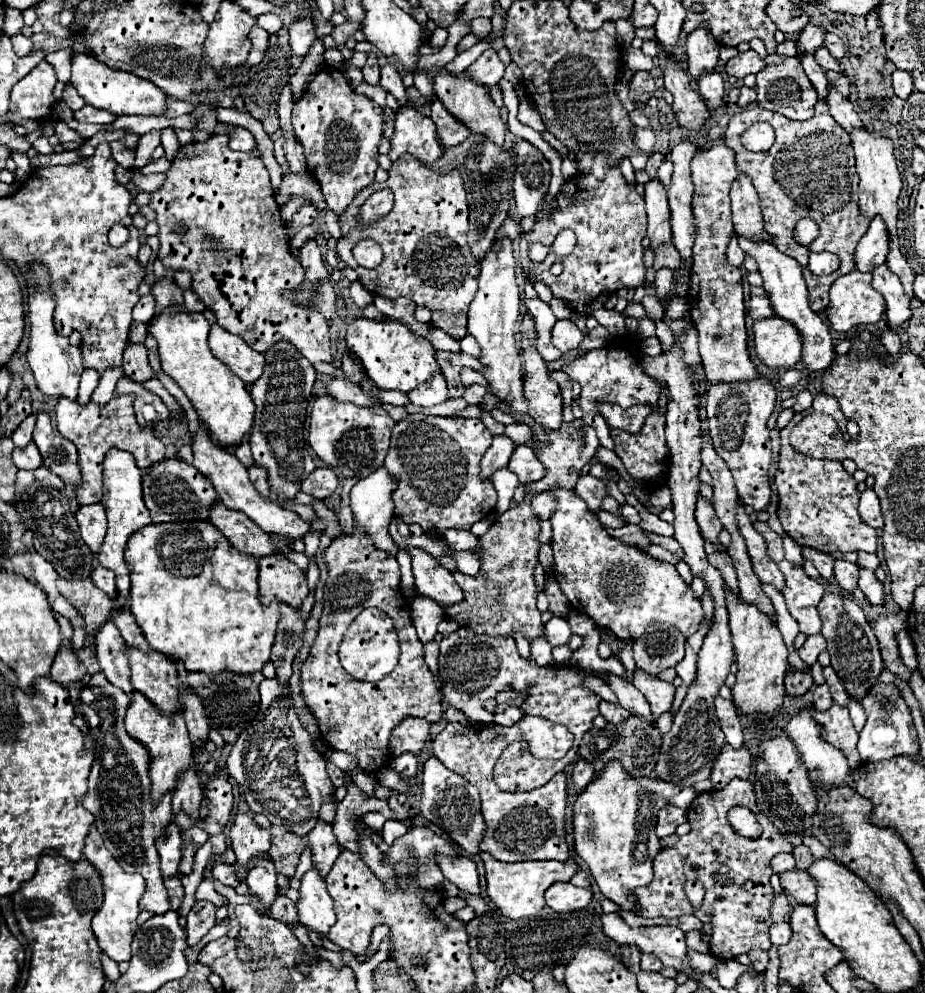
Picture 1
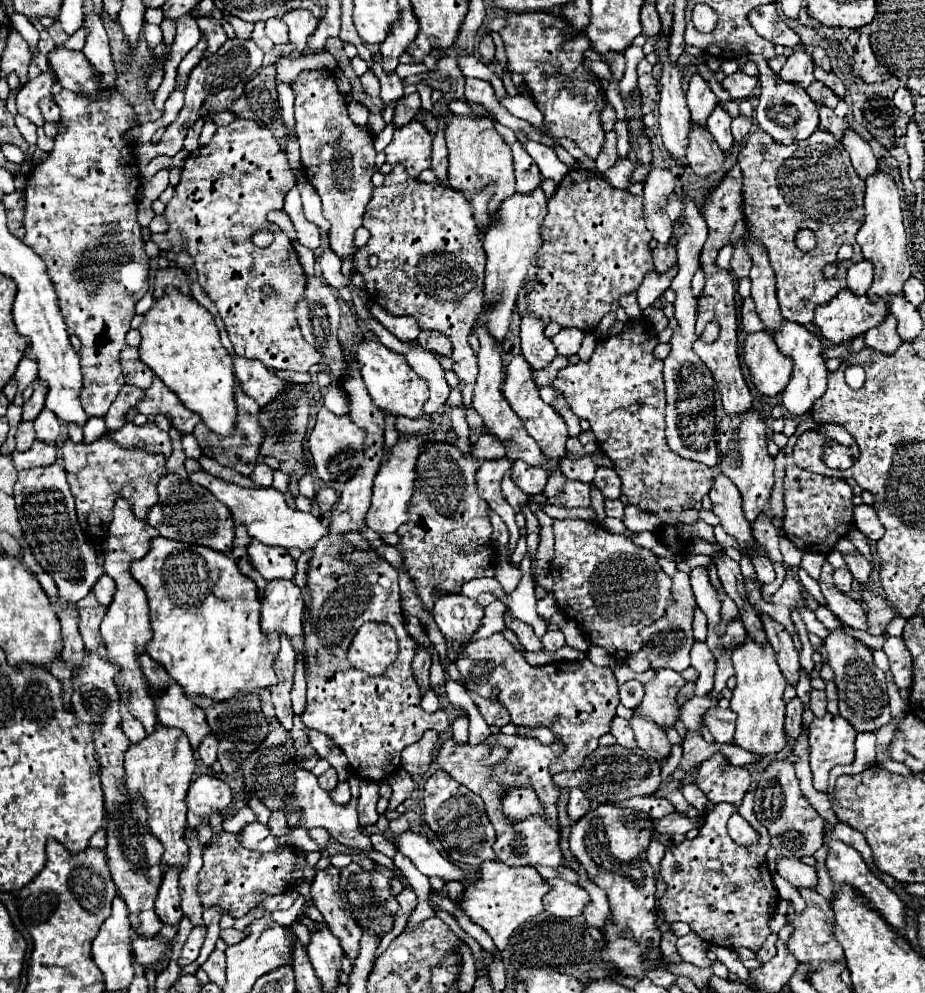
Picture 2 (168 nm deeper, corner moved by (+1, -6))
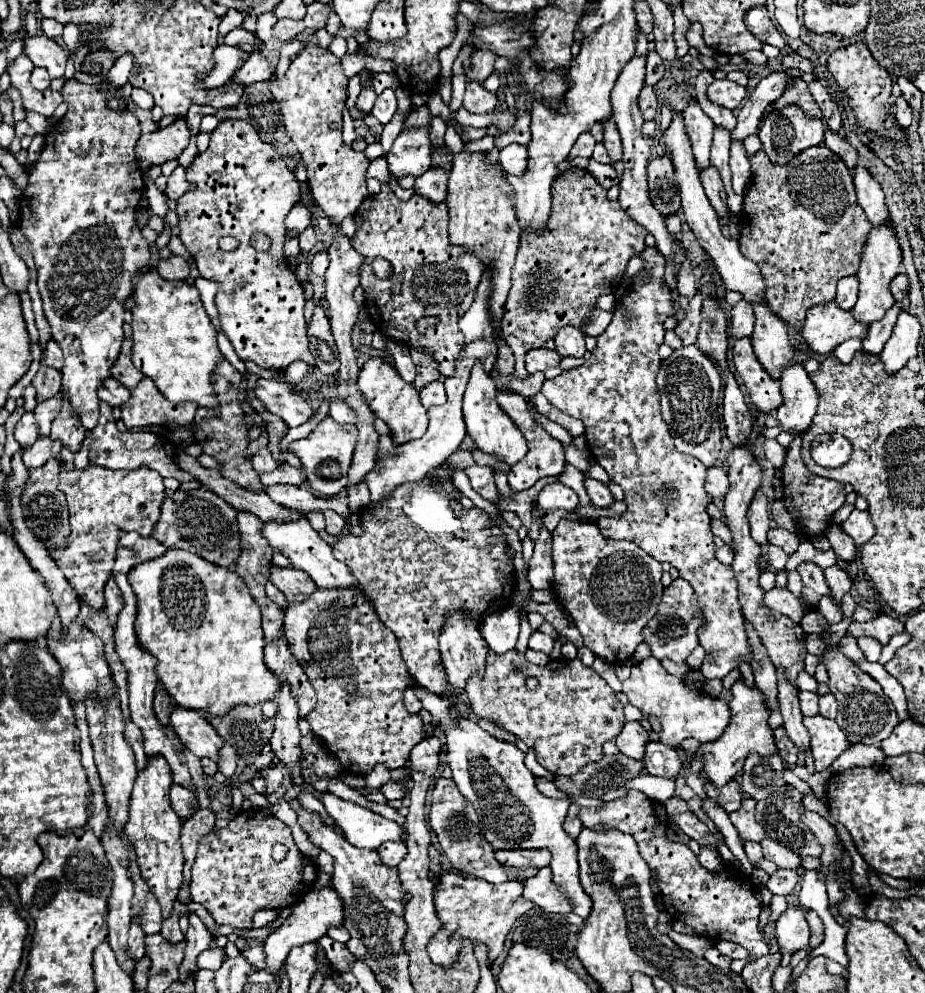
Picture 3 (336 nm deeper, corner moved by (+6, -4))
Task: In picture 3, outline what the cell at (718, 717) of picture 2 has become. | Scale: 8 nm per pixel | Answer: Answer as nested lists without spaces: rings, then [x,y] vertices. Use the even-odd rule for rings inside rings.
[[[646,658],[644,662],[632,666],[632,674],[624,680],[622,692],[628,696],[630,704],[640,708],[644,714],[658,716],[662,724],[660,738],[668,746],[678,746],[684,738],[696,738],[698,742],[714,742],[730,722],[728,702],[712,698],[706,692],[688,688],[682,678],[676,678],[664,670],[656,658]]]

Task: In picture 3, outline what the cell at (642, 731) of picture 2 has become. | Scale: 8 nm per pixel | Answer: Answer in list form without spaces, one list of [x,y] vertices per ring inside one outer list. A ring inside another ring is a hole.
[[[650,742],[646,746],[646,756],[644,756],[644,768],[652,776],[664,776],[664,778],[678,778],[682,762],[672,746],[660,744],[660,742]]]

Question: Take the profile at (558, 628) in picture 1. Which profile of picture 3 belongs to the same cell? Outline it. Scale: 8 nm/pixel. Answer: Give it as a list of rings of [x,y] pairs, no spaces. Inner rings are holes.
[[[532,632],[532,636],[530,636],[530,648],[538,650],[538,652],[544,652],[544,654],[550,654],[552,648],[554,648],[554,640],[548,634]]]

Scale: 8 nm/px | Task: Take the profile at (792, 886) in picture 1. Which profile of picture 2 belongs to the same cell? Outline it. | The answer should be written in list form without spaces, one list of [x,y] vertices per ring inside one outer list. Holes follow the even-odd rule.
[[[797,858],[777,860],[777,872],[795,888],[795,890],[817,890],[817,872],[815,868],[803,864]]]

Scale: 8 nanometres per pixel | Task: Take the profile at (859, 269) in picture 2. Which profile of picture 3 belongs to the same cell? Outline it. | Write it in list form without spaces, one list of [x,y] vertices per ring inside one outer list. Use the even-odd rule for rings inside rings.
[[[850,276],[850,278],[840,280],[838,294],[836,294],[836,304],[842,310],[852,310],[854,304],[856,304],[856,298],[858,298],[858,278]]]

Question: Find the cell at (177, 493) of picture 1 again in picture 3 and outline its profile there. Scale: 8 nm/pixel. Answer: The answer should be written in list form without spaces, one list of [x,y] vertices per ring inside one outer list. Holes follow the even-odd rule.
[[[198,488],[194,492],[178,490],[178,508],[172,498],[166,498],[162,504],[154,538],[170,550],[186,550],[216,566],[230,568],[242,552],[236,516],[238,512],[234,508],[230,508],[220,496],[206,488]]]

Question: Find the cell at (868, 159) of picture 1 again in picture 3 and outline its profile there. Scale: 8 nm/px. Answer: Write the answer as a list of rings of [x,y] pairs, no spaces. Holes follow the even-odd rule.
[[[872,228],[870,236],[868,236],[868,244],[864,246],[864,252],[862,252],[862,262],[860,262],[860,270],[858,270],[858,280],[860,280],[860,294],[858,294],[858,302],[852,310],[852,316],[856,316],[856,320],[860,320],[862,324],[870,326],[872,322],[880,320],[886,310],[894,304],[894,298],[892,294],[888,292],[888,284],[892,282],[892,278],[900,272],[902,268],[902,250],[898,244],[898,238],[894,234],[894,240],[892,242],[882,242],[878,246],[878,228]]]

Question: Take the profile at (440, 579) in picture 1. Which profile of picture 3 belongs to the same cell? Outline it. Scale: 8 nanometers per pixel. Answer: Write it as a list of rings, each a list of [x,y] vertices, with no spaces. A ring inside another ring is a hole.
[[[464,614],[448,616],[440,634],[442,662],[448,672],[448,682],[456,690],[464,690],[472,674],[484,676],[486,668],[486,642],[478,630],[478,624]]]

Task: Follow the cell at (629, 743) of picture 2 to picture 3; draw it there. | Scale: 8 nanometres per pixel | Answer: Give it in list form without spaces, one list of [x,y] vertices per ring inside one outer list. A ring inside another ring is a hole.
[[[626,722],[620,736],[616,738],[620,752],[626,756],[632,756],[634,760],[644,760],[644,748],[648,742],[650,742],[650,736],[640,722]]]

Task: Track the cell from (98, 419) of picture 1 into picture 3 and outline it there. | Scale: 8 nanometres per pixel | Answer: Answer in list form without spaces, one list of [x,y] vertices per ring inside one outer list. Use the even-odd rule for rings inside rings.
[[[88,466],[88,470],[72,470],[72,472],[60,472],[60,484],[58,488],[66,494],[68,500],[68,512],[70,512],[70,538],[66,540],[64,548],[58,550],[54,546],[48,546],[50,556],[56,560],[68,582],[74,586],[78,596],[92,606],[94,610],[104,608],[104,586],[112,576],[112,566],[116,558],[116,546],[120,540],[120,532],[138,532],[140,536],[148,538],[154,532],[154,526],[160,518],[160,506],[164,500],[164,486],[162,476],[156,470],[150,468],[138,468],[130,472],[114,472],[100,466]]]

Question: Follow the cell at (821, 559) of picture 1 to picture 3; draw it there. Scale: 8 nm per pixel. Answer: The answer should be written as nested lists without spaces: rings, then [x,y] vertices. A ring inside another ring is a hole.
[[[880,614],[876,620],[872,622],[864,622],[864,624],[858,624],[854,622],[852,626],[848,626],[848,634],[854,636],[854,638],[862,638],[862,636],[872,636],[876,638],[882,646],[886,646],[890,642],[890,638],[894,634],[900,634],[904,630],[904,624],[892,616],[886,616],[886,614]]]

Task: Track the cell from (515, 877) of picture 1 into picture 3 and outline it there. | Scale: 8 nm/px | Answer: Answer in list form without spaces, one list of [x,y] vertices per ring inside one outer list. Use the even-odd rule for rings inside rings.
[[[454,872],[442,874],[438,884],[434,886],[434,908],[436,916],[440,918],[442,926],[428,942],[428,954],[434,964],[444,968],[456,964],[458,954],[462,950],[462,940],[482,942],[488,948],[488,966],[498,958],[504,948],[506,934],[514,926],[514,922],[526,914],[534,904],[522,896],[520,882],[504,882],[504,884],[490,884],[480,878],[466,878]]]

